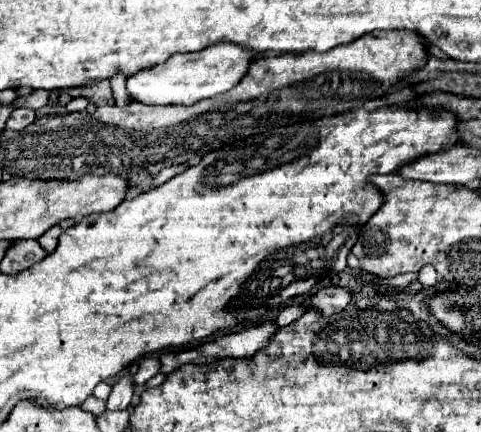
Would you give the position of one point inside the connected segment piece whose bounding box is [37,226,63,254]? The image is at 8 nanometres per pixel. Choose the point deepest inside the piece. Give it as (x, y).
(48, 241)

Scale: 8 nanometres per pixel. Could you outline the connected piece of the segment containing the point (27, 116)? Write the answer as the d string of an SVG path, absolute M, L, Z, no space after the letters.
M17 108L17 110L11 114L11 118L9 118L9 122L7 122L7 128L11 128L11 130L21 130L21 128L25 128L27 124L31 124L33 120L35 120L35 112L33 112L33 110Z

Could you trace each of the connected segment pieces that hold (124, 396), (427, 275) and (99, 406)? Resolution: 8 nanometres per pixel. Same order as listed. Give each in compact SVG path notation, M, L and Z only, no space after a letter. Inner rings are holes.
M121 378L111 390L107 410L125 410L131 402L131 396L133 396L133 382L129 378Z
M431 264L423 266L419 272L417 272L417 280L423 284L423 286L435 286L439 282L439 274L435 272L435 268Z
M91 396L91 398L87 398L87 402L81 404L81 408L87 410L87 412L91 412L91 414L95 414L95 416L99 416L101 412L105 412L105 402L97 400L95 396Z

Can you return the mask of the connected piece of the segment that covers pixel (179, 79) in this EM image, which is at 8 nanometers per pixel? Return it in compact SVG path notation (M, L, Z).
M213 44L199 52L173 54L165 64L141 70L127 78L127 94L143 104L193 104L231 90L247 72L255 54L235 44Z

